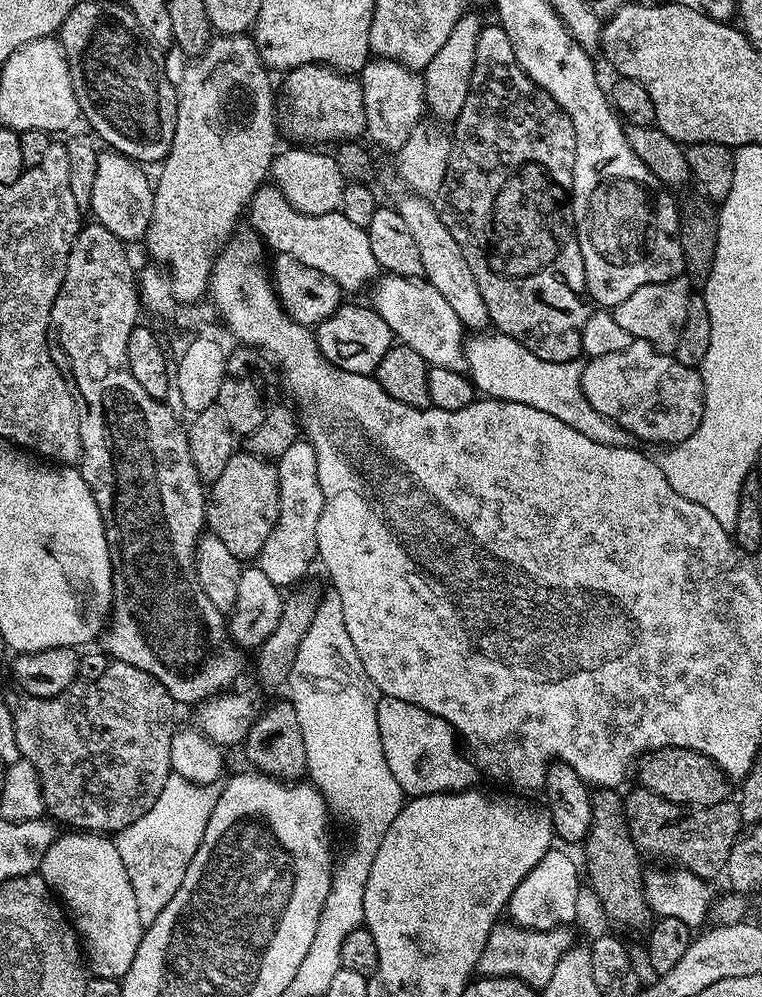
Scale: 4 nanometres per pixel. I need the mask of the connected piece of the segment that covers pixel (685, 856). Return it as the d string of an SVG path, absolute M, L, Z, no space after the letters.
M636 786L633 789L632 793L627 793L624 796L624 813L626 814L626 822L630 826L630 834L637 848L645 857L665 856L666 859L673 860L673 865L693 872L707 882L714 881L713 879L719 872L721 875L727 869L730 850L736 839L742 835L739 803L727 799L723 800L721 804L705 808L685 808L683 804L670 802L645 788Z

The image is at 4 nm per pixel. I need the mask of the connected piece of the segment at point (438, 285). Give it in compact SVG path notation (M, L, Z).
M404 194L400 201L395 201L394 207L398 214L402 214L414 243L418 245L418 254L422 254L423 279L432 284L434 290L442 294L442 298L446 298L446 303L453 308L454 314L458 314L460 323L465 329L487 329L490 321L486 302L482 302L482 290L478 290L478 282L474 282L474 274L465 256L462 255L462 246L458 246L458 242L454 242L454 234L446 230L442 218L436 212L435 203L423 196Z

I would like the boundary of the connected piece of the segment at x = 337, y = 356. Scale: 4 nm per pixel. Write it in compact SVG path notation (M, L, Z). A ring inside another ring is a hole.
M348 302L341 303L338 311L330 314L330 318L315 325L314 331L320 352L328 361L350 374L363 376L375 373L378 362L386 358L386 350L390 350L394 343L390 326L386 326L386 322L375 308L371 306L363 308L360 304Z

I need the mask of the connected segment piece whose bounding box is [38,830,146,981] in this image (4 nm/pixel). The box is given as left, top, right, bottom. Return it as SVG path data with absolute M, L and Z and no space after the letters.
M83 830L67 834L57 835L50 850L46 850L38 875L62 901L86 953L87 971L98 978L123 981L146 927L138 922L138 902L134 898L134 886L130 886L130 874L122 866L115 839Z

